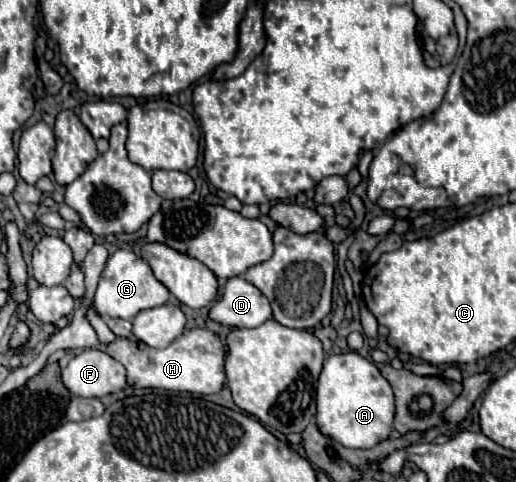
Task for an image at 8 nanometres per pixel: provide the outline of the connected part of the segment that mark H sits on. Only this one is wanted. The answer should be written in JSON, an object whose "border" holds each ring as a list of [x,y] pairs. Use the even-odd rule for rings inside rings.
{"border":[[[193,328],[177,336],[167,348],[153,350],[141,340],[117,338],[111,342],[105,352],[119,360],[127,368],[127,382],[135,388],[161,388],[175,392],[193,392],[193,394],[215,394],[225,384],[225,348],[223,342],[209,330]]]}

